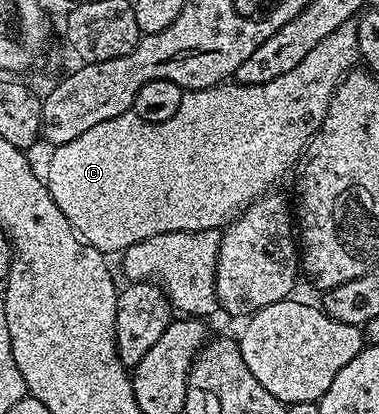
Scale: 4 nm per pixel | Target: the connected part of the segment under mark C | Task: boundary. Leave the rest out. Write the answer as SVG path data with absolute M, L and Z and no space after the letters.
M356 21L344 22L339 24L339 28L335 28L335 32L331 32L331 36L323 36L323 40L319 40L319 44L315 48L311 48L311 52L307 52L307 56L299 64L295 64L295 68L291 68L291 72L286 72L284 76L275 76L271 80L267 80L267 84L247 84L246 86L238 86L236 84L218 84L211 88L203 88L202 90L187 90L182 93L179 100L179 108L175 111L175 116L171 116L171 120L163 120L163 124L151 124L150 122L144 122L139 120L139 116L135 116L132 112L127 114L120 114L115 116L111 120L103 120L103 124L95 124L91 128L87 128L87 132L83 132L83 136L75 136L75 140L67 140L67 144L62 146L52 147L51 153L53 155L49 158L49 167L43 170L43 177L45 180L45 186L51 192L51 200L55 200L55 204L59 204L59 212L63 212L63 216L67 216L67 220L74 228L77 229L77 234L87 243L95 247L96 250L100 250L102 254L106 256L120 255L122 251L126 250L133 244L138 244L141 240L146 240L149 236L158 236L159 233L169 232L199 232L200 229L217 229L229 225L234 218L238 218L241 213L250 206L257 198L262 197L274 189L273 186L285 173L292 171L296 167L297 163L301 161L301 155L304 154L307 144L315 136L315 132L323 124L323 120L327 116L327 108L331 104L331 96L337 90L337 85L341 82L341 79L354 69L358 65L361 53L359 52L359 36L357 35L357 23Z

